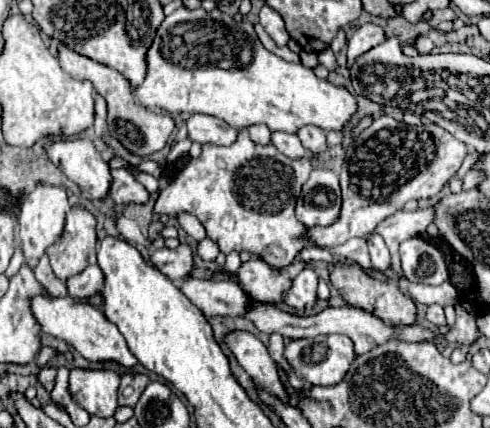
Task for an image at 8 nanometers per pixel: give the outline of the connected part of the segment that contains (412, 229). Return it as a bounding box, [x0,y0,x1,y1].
[374,207,434,265]

